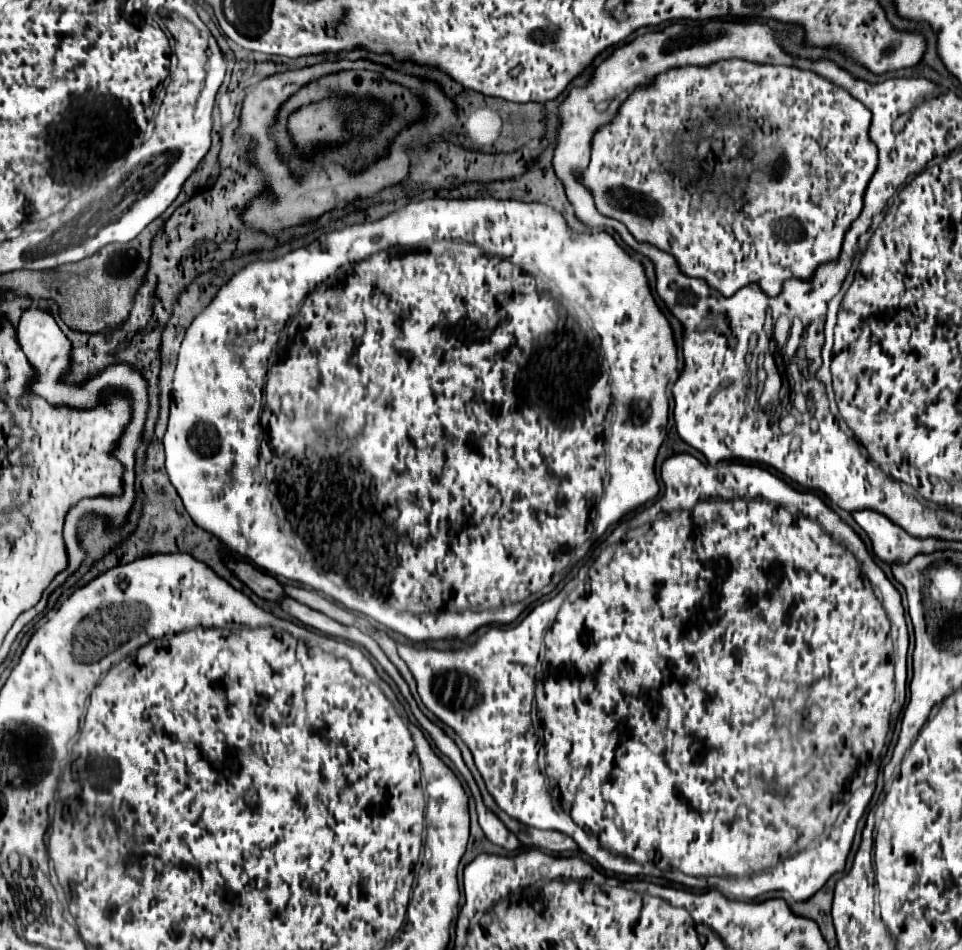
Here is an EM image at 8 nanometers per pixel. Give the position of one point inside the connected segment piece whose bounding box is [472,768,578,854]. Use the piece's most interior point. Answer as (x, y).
(552, 841)

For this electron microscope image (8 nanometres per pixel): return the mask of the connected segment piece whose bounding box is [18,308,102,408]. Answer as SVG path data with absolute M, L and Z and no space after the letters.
M28 308L28 310L22 314L20 326L18 326L18 344L20 344L22 352L26 354L30 366L32 366L32 370L34 370L34 376L32 376L32 380L30 380L30 384L28 384L30 390L26 390L28 396L40 396L40 398L44 398L48 404L58 406L58 408L60 408L60 406L72 408L72 404L74 404L74 408L78 408L82 400L86 400L88 396L96 396L96 392L102 390L100 386L96 386L96 380L90 380L88 384L80 384L80 386L76 386L76 384L62 384L62 382L58 380L60 374L62 374L62 372L68 368L68 364L70 364L70 362L68 362L68 356L70 356L72 346L70 346L68 338L62 334L62 330L56 326L54 318L52 318L48 312L36 310L36 308Z

